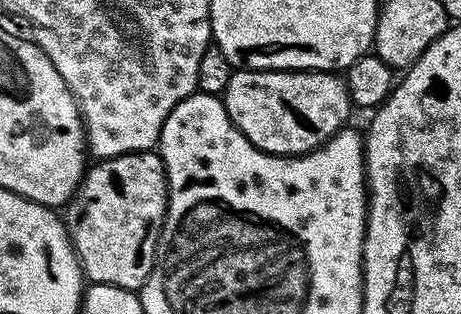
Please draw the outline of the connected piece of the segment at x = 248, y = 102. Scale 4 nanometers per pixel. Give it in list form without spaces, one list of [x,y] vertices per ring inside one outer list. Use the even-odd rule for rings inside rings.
[[[233,69],[230,80],[226,84],[222,95],[222,101],[226,112],[230,116],[230,120],[241,132],[246,136],[246,140],[250,140],[250,144],[254,144],[262,152],[267,154],[278,154],[282,158],[295,158],[297,154],[309,154],[311,150],[318,150],[324,143],[340,130],[345,129],[349,125],[348,117],[354,113],[352,98],[348,94],[347,81],[339,73],[325,72],[323,70],[242,70]]]

